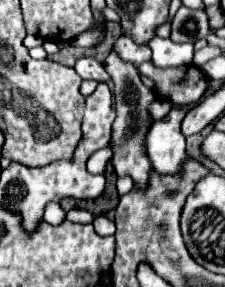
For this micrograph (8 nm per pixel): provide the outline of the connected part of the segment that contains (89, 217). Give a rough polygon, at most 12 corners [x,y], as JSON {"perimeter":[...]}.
{"perimeter":[[71,209],[67,213],[67,221],[93,223],[93,213],[83,209]]}

